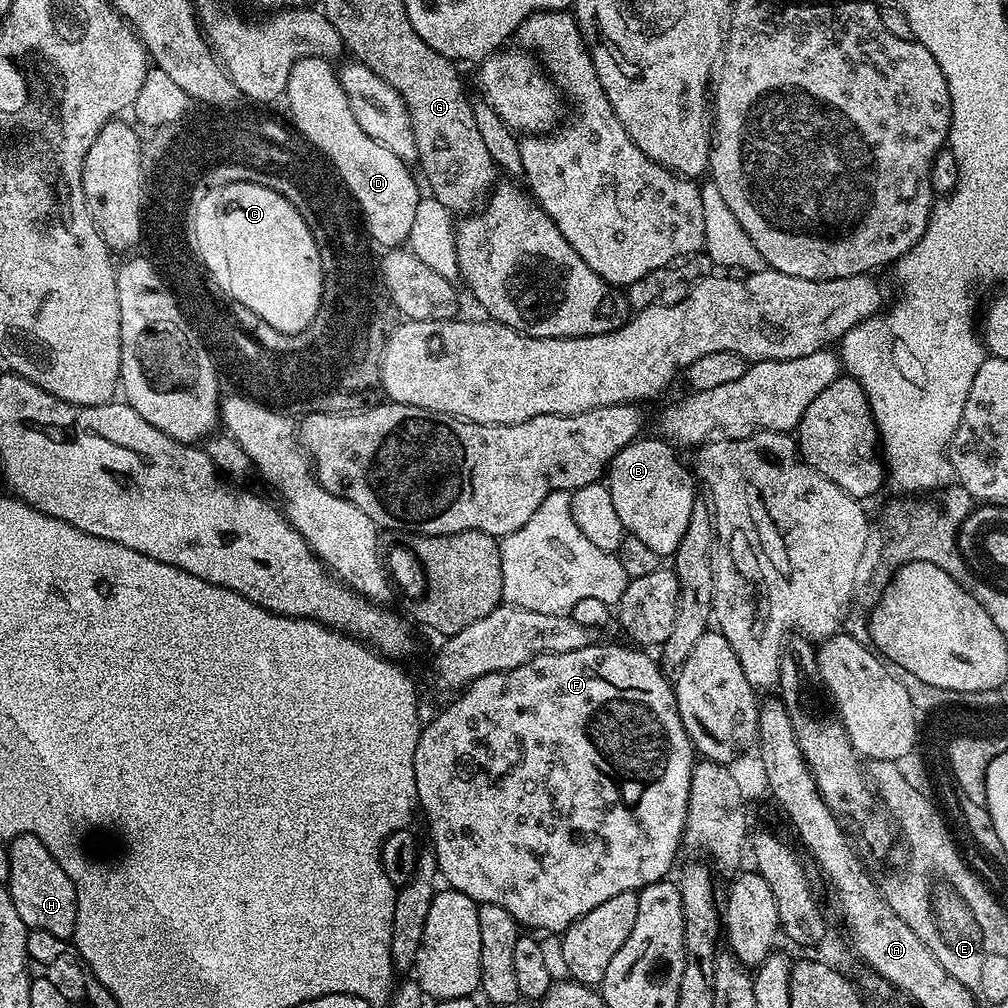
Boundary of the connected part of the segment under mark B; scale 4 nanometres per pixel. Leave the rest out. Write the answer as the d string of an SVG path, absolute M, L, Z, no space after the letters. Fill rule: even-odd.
M644 439L633 440L612 459L606 483L625 533L639 538L654 554L668 558L678 550L682 534L686 534L686 526L690 526L690 514L698 503L696 488L692 485L694 476L680 465L677 449L667 439Z

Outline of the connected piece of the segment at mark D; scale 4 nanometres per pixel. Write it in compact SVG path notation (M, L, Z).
M313 56L302 58L292 67L286 93L290 120L300 120L298 128L304 128L304 132L308 132L308 136L312 136L312 140L316 140L316 144L320 144L320 148L324 148L324 152L328 152L328 156L340 164L340 172L348 176L348 184L356 188L356 197L360 204L364 204L364 213L368 215L370 234L375 237L375 243L380 246L403 245L410 234L410 225L414 223L414 210L418 210L418 202L422 199L421 185L418 180L416 185L408 169L411 167L405 160L398 158L394 150L382 146L382 142L367 136L362 126L358 126L358 118L354 118L354 110L350 110L350 102L346 98L346 90L342 90L340 85L337 69L332 67L329 61Z

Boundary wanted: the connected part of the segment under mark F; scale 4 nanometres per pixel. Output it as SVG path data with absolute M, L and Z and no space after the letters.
M599 642L586 646L584 649L570 650L569 653L542 653L541 656L529 660L524 665L518 666L516 669L506 670L505 672L488 673L485 676L478 677L477 680L468 684L455 697L457 699L449 706L445 712L440 712L432 721L425 723L420 730L418 738L418 746L414 750L414 782L416 783L416 799L418 801L419 811L424 811L424 816L428 819L428 832L432 835L431 847L436 854L436 866L442 880L445 880L447 887L454 892L466 894L470 899L475 900L477 905L493 904L494 906L502 906L502 910L506 910L511 914L517 922L517 925L523 926L528 930L536 930L532 928L541 928L544 934L560 934L565 928L569 928L578 918L582 918L582 914L590 914L590 910L594 910L594 906L602 906L602 902L606 902L609 898L614 898L614 894L622 894L623 892L636 892L644 888L647 884L653 884L659 880L665 879L669 875L668 871L672 868L672 863L676 860L676 851L681 851L682 841L684 839L684 823L686 822L686 814L688 813L688 799L690 798L690 782L692 781L692 769L694 767L694 749L691 738L686 734L686 730L682 726L682 718L678 714L678 706L676 705L676 694L673 685L664 675L665 669L661 667L655 659L652 660L647 656L647 651L641 650L636 646L624 644L606 644Z

